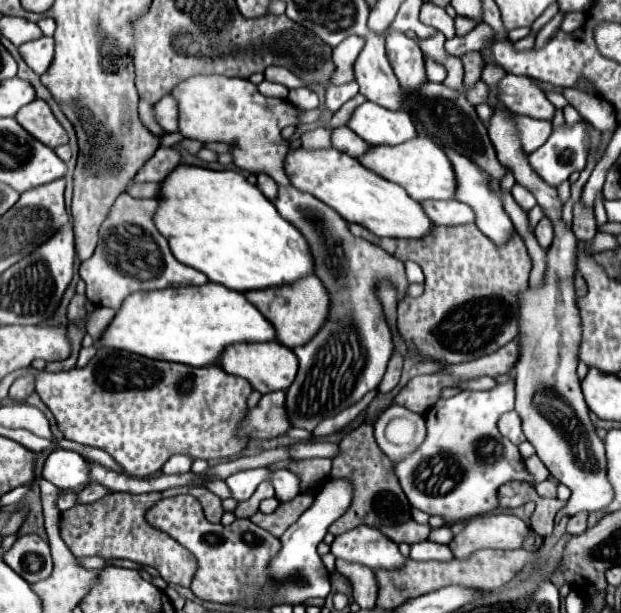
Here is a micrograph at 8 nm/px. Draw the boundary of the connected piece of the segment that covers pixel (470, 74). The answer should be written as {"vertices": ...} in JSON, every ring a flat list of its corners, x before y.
{"vertices":[[476,51,476,53,466,53,462,57,462,63,464,63,464,87,472,87,476,81,478,81,478,73,482,73,482,55]]}

